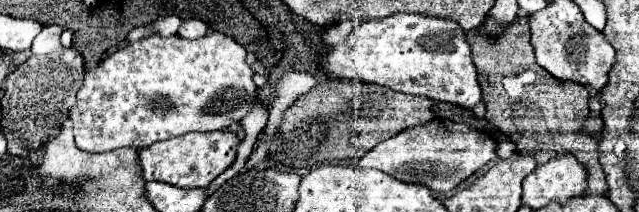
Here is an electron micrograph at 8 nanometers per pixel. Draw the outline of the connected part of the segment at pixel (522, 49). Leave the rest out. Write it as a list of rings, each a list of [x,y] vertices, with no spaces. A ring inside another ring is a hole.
[[[518,16],[516,22],[508,24],[498,36],[488,36],[484,32],[486,22],[466,32],[466,42],[472,48],[474,66],[478,70],[486,120],[504,132],[516,144],[518,152],[536,154],[538,164],[544,164],[562,152],[572,152],[588,170],[586,192],[606,194],[608,186],[598,162],[598,140],[580,132],[582,118],[588,114],[586,88],[572,80],[558,80],[536,64],[528,16]]]

